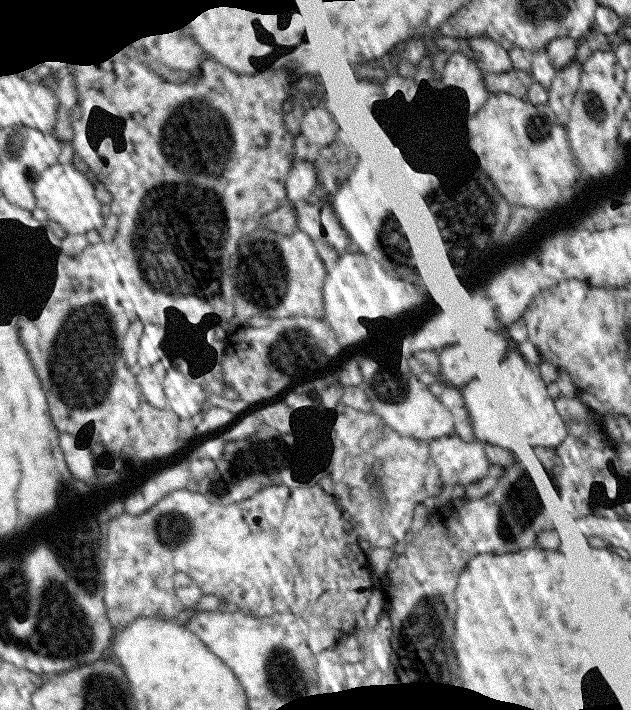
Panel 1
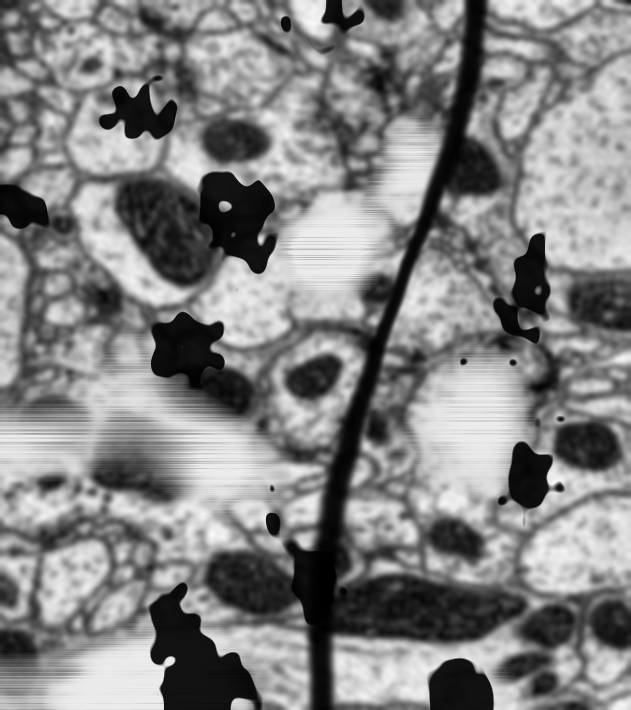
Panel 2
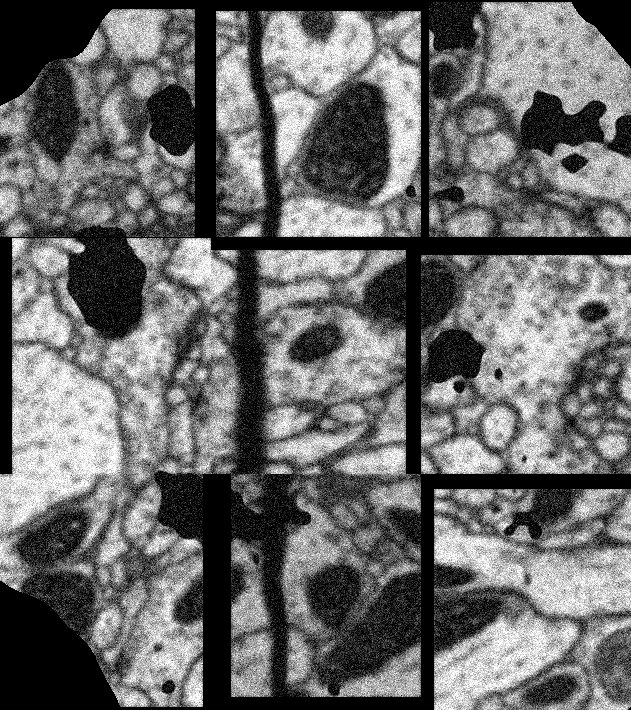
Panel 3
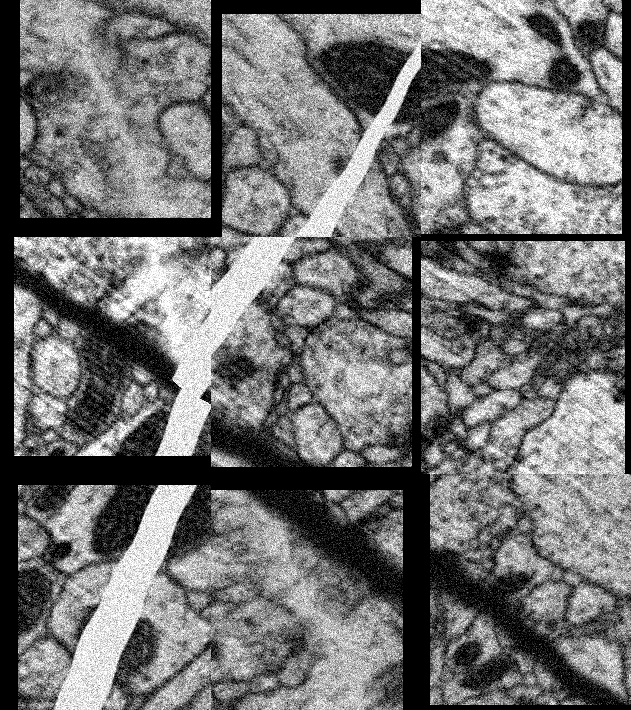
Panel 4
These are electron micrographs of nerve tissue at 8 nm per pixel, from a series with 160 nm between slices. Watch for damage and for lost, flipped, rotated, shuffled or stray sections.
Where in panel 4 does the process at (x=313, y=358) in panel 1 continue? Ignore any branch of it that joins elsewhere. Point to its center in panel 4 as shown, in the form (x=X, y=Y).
(x=193, y=288)

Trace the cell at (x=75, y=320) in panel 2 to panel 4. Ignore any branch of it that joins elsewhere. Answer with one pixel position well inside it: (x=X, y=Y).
(x=56, y=368)

